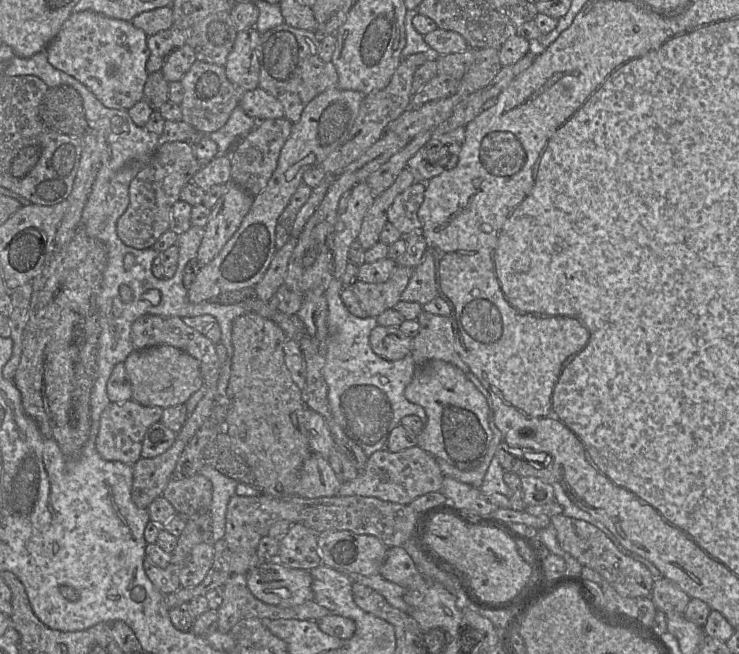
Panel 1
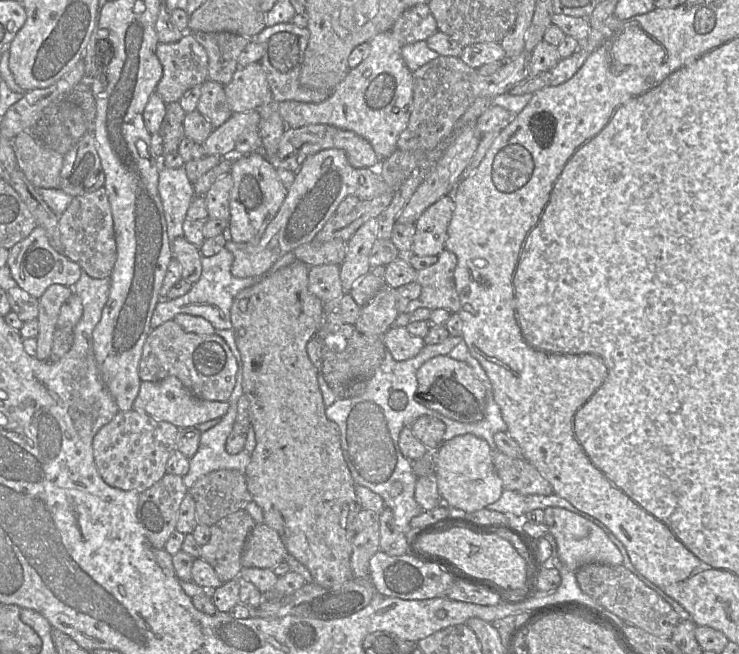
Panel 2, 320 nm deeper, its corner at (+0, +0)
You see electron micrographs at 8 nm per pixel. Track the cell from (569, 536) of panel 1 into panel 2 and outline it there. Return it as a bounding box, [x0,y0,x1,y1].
[575,563,680,638]

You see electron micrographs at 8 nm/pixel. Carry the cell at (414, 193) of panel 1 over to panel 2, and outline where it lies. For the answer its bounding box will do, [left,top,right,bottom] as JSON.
[411,196,455,257]

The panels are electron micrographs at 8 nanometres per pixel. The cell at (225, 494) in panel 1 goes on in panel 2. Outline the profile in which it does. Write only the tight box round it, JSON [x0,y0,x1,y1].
[182,362,251,488]

